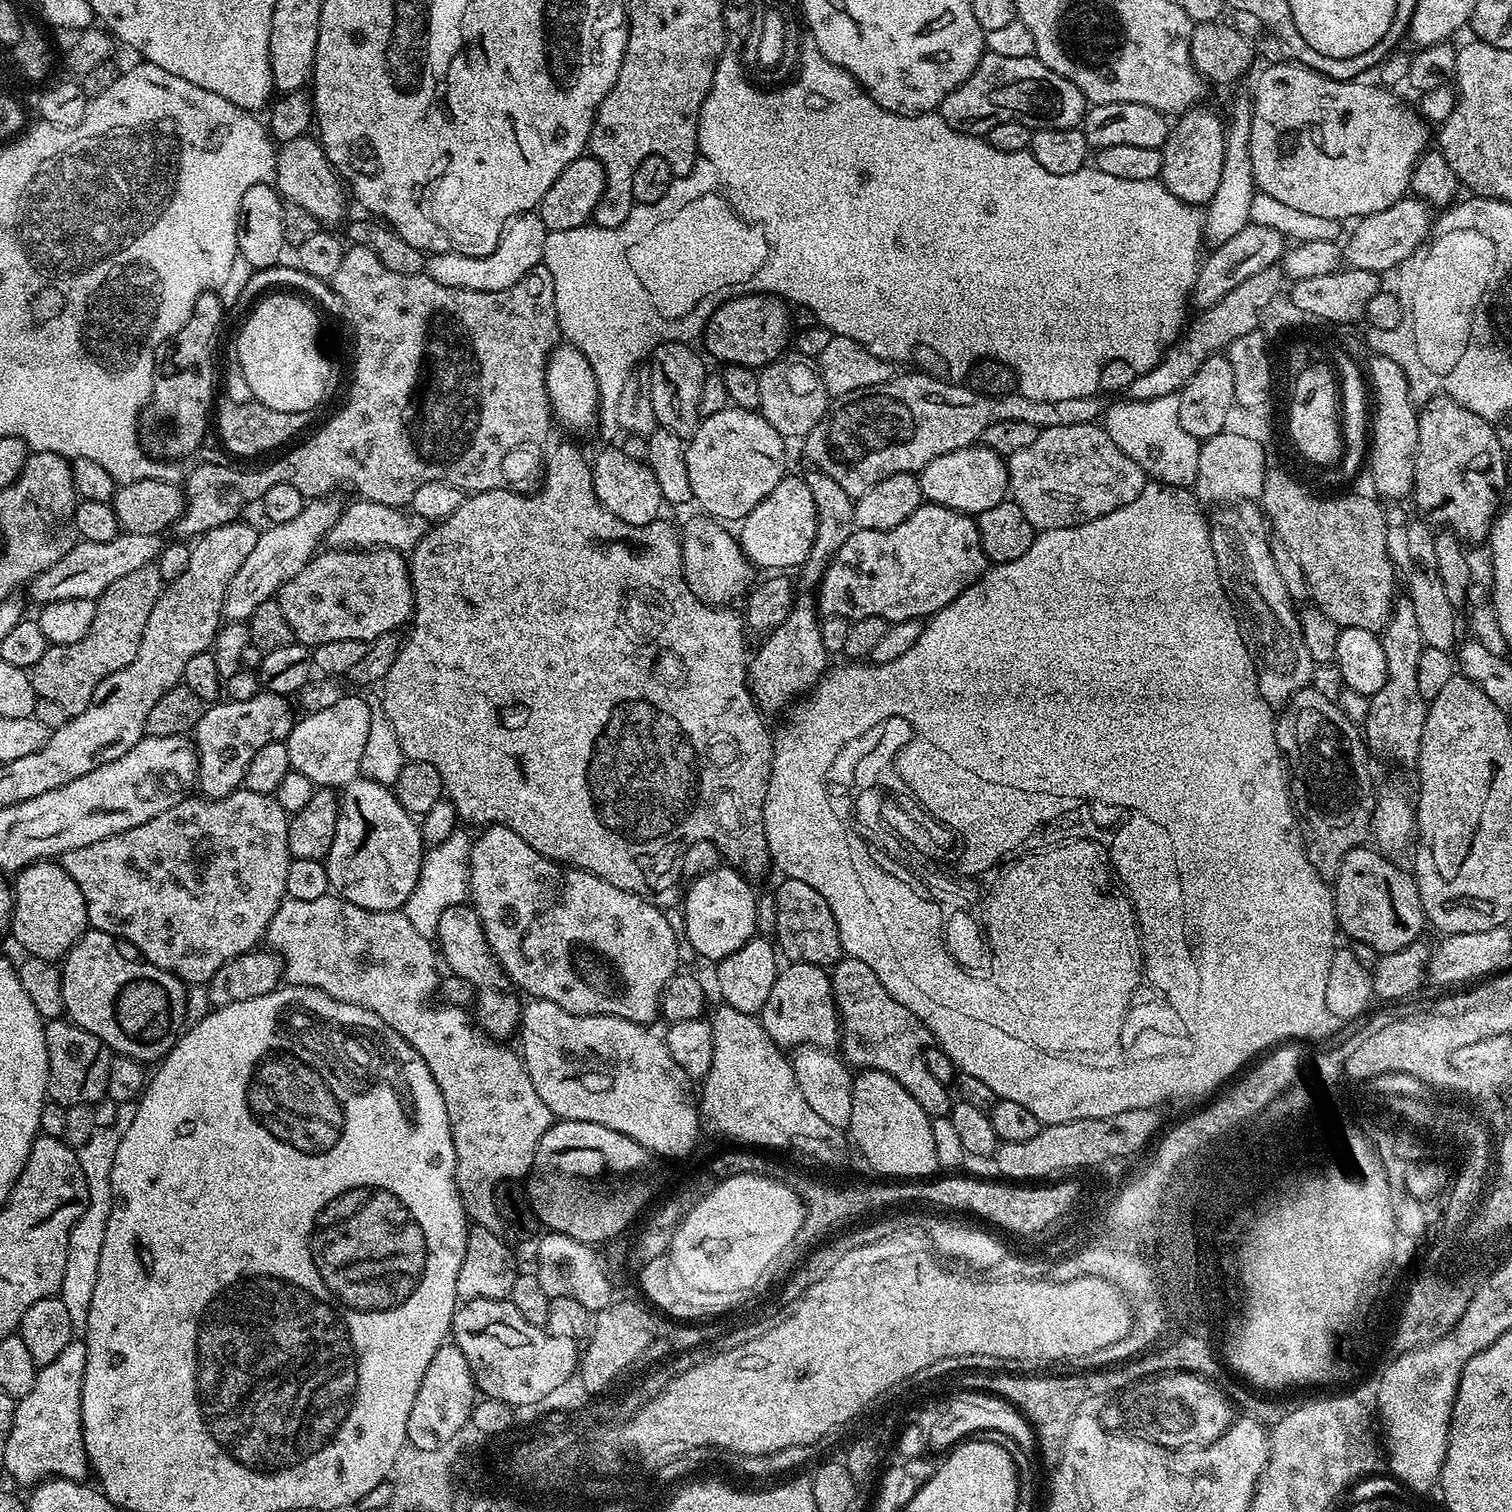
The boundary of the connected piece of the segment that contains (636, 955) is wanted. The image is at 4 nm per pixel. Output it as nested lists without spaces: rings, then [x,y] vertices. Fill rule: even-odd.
[[[489,824],[483,829],[484,832],[477,840],[471,841],[468,850],[468,890],[470,903],[480,915],[480,922],[484,926],[484,933],[488,939],[488,945],[496,956],[504,970],[504,975],[509,981],[517,984],[515,987],[521,993],[529,992],[527,995],[535,999],[549,1000],[558,1006],[580,1016],[608,1015],[628,1019],[632,1023],[651,1025],[651,1020],[661,1015],[662,997],[664,989],[667,988],[673,976],[677,975],[680,964],[680,944],[676,941],[676,932],[672,924],[651,904],[651,899],[645,898],[638,892],[627,892],[602,878],[598,878],[592,872],[584,872],[580,868],[565,867],[562,871],[561,865],[555,860],[547,860],[542,854],[534,850],[534,846],[527,844],[514,830],[510,830],[501,824]]]

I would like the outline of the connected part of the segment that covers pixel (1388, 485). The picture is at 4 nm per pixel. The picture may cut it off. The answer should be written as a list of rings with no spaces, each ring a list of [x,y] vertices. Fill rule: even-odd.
[[[1373,355],[1371,359],[1366,372],[1370,377],[1371,395],[1376,395],[1376,410],[1374,406],[1370,416],[1370,455],[1366,460],[1366,468],[1372,471],[1372,484],[1377,492],[1375,495],[1381,501],[1404,500],[1407,496],[1409,499],[1416,487],[1416,451],[1420,421],[1418,408],[1412,399],[1406,374],[1402,374],[1398,362],[1378,355]]]

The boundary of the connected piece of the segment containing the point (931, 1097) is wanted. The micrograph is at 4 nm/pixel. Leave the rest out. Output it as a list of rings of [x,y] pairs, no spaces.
[[[844,956],[830,972],[832,978],[832,997],[836,1000],[836,1011],[840,1013],[840,1039],[839,1047],[844,1047],[842,1056],[849,1065],[855,1066],[860,1070],[871,1070],[874,1072],[885,1072],[890,1074],[906,1090],[910,1090],[910,1095],[914,1097],[914,1102],[926,1110],[926,1114],[933,1118],[944,1118],[952,1111],[954,1097],[951,1096],[949,1085],[938,1082],[934,1074],[930,1072],[926,1049],[920,1045],[920,1036],[916,1036],[916,1024],[908,1020],[910,1010],[902,1006],[878,982],[878,974],[866,966],[866,962],[858,962],[858,958],[853,956]]]

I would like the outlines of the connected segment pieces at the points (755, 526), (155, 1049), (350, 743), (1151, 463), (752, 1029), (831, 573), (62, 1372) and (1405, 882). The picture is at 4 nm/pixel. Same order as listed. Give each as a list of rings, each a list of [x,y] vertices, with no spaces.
[[[785,475],[783,480],[750,510],[750,514],[745,516],[739,525],[738,539],[740,547],[744,550],[744,555],[752,561],[757,569],[772,568],[768,570],[788,570],[784,568],[799,569],[801,564],[806,562],[810,554],[810,546],[814,546],[814,534],[816,533],[816,511],[814,510],[814,498],[806,486],[806,482],[799,475]]]
[[[85,932],[64,957],[60,981],[67,1019],[97,1036],[113,1053],[141,1062],[159,1062],[176,1045],[185,1027],[188,996],[184,981],[154,966],[133,944],[116,936]]]
[[[345,694],[334,706],[326,710],[310,712],[293,723],[292,733],[287,738],[292,770],[304,774],[314,785],[341,790],[347,784],[361,779],[360,763],[362,750],[366,750],[366,734],[370,734],[372,707],[362,695]]]
[[[1178,394],[1160,398],[1133,400],[1126,398],[1105,409],[1102,427],[1107,436],[1124,454],[1142,466],[1153,481],[1176,487],[1189,487],[1196,480],[1199,464],[1199,441],[1182,430],[1178,421]]]
[[[721,1003],[720,1009],[713,1016],[710,1016],[712,1026],[712,1062],[710,1070],[702,1077],[704,1084],[698,1088],[698,1109],[699,1115],[702,1117],[703,1123],[708,1124],[720,1136],[725,1136],[728,1140],[737,1140],[740,1146],[755,1146],[760,1150],[768,1150],[764,1148],[774,1148],[774,1150],[784,1150],[784,1140],[792,1140],[792,1136],[824,1136],[824,1140],[828,1140],[828,1136],[832,1136],[832,1140],[836,1140],[836,1135],[841,1129],[830,1126],[830,1122],[826,1122],[815,1110],[810,1107],[810,1102],[806,1102],[806,1098],[802,1098],[802,1090],[796,1081],[796,1075],[792,1069],[789,1057],[782,1051],[780,1045],[772,1041],[766,1034],[766,1030],[760,1024],[759,1019],[753,1013],[743,1012],[742,1010],[734,1010],[729,1004]]]
[[[925,502],[910,514],[910,518],[906,518],[906,522],[902,522],[902,526],[894,526],[894,530],[857,528],[854,534],[850,534],[846,546],[838,550],[820,581],[818,608],[825,617],[841,616],[848,621],[882,618],[897,624],[903,620],[931,618],[979,580],[989,564],[982,550],[976,520],[969,513]]]
[[[74,1338],[54,1358],[54,1362],[43,1365],[36,1373],[34,1386],[30,1386],[30,1394],[19,1397],[12,1410],[12,1425],[6,1438],[6,1450],[2,1453],[4,1468],[20,1484],[35,1486],[41,1480],[59,1478],[62,1480],[83,1481],[89,1475],[90,1465],[86,1446],[84,1445],[84,1427],[80,1421],[80,1391],[82,1378],[86,1374],[86,1354],[88,1345],[83,1339]]]
[[[1361,846],[1350,850],[1342,862],[1340,872],[1334,881],[1334,899],[1336,901],[1336,922],[1341,933],[1348,935],[1349,941],[1366,942],[1374,946],[1378,954],[1397,952],[1421,939],[1420,931],[1426,928],[1422,902],[1418,886],[1411,871],[1403,872],[1396,864],[1391,864],[1389,857],[1375,847]]]

